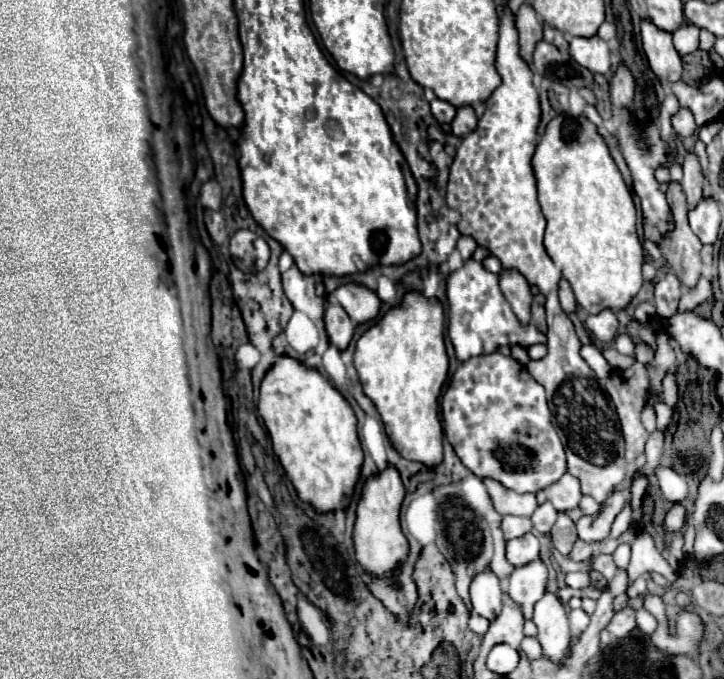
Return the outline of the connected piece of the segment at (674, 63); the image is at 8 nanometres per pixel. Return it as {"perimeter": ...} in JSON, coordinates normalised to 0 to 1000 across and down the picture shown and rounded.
{"perimeter":[[[887,31],[887,72],[898,102],[912,119],[936,119],[942,113],[945,96],[928,66],[928,52],[917,49],[917,43],[906,43],[901,31]]]}

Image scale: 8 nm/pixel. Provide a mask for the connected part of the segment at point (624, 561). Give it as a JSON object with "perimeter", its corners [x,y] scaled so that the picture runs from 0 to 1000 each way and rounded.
{"perimeter":[[[856,803],[851,811],[848,811],[848,829],[856,835],[856,838],[865,838],[867,829],[870,829],[870,806],[867,803]]]}

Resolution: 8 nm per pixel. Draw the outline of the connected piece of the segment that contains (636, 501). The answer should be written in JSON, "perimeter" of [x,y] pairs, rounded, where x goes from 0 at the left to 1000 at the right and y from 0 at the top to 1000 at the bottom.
{"perimeter":[[[884,703],[884,705],[878,705],[878,708],[873,711],[873,738],[870,738],[870,744],[873,744],[876,750],[884,747],[887,732],[890,732],[890,723],[892,723],[892,705]]]}

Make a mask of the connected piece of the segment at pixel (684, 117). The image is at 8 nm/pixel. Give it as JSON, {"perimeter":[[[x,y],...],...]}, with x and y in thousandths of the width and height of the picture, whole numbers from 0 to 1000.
{"perimeter":[[[939,158],[939,161],[928,169],[928,187],[931,187],[931,193],[934,193],[939,202],[950,202],[950,199],[956,199],[956,196],[964,190],[964,184],[961,184],[961,178],[959,178],[959,172],[956,172],[956,163],[953,163],[953,161],[945,161],[945,158]]]}

